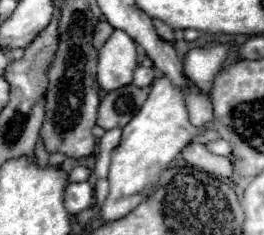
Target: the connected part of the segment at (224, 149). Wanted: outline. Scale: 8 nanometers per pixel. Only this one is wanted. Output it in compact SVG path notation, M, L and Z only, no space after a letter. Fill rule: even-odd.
M222 138L208 142L206 148L208 148L212 154L218 154L218 156L230 156L230 152L232 152L232 150L230 150L230 144L228 144L226 140L222 140Z

